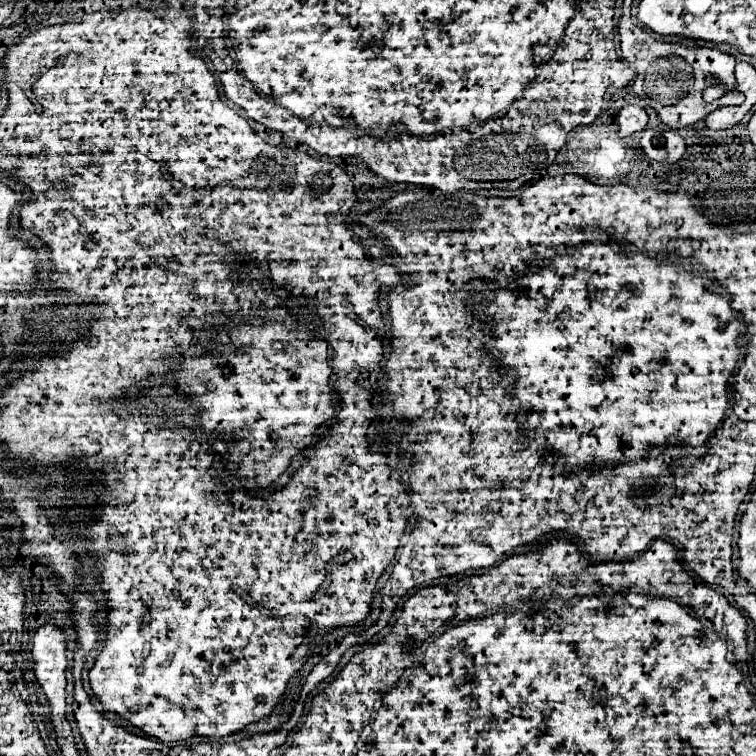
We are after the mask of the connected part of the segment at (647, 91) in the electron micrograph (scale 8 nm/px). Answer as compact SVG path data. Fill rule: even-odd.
M623 14L619 18L619 32L621 32L623 58L633 62L633 66L637 70L633 94L639 98L657 100L657 106L653 106L653 110L659 114L663 124L667 124L669 128L677 130L683 126L691 126L699 120L705 120L705 116L711 114L715 108L739 105L744 101L745 96L734 90L736 87L735 56L725 54L717 48L697 48L697 46L683 46L683 44L675 44L675 42L653 40L647 34L647 30L631 26L629 14ZM623 32L631 34L629 40L627 40L627 36L623 40ZM717 81L725 85L727 96L723 96L711 104L703 102L701 90Z

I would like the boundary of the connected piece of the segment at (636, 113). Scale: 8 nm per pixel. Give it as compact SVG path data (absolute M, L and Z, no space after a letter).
M627 102L619 110L619 134L621 136L635 134L635 132L643 130L645 124L647 124L647 112L645 112L645 108Z

